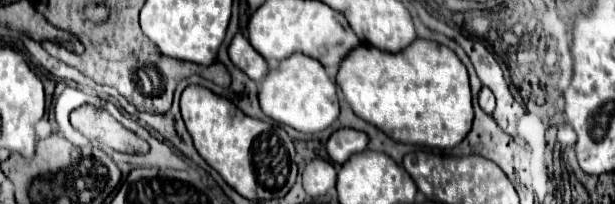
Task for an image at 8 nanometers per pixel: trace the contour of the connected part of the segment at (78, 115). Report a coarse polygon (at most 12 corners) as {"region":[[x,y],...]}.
{"region":[[83,105],[73,127],[121,153],[147,153],[149,145],[105,109]]}

